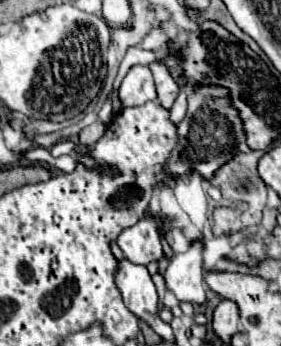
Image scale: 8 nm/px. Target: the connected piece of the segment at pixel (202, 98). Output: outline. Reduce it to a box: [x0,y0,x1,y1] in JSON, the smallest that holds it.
[164,83,246,183]

